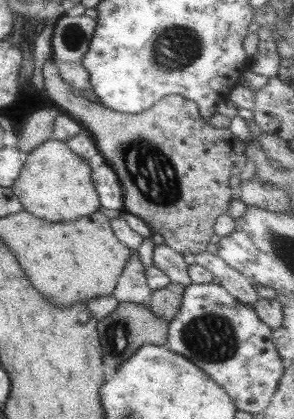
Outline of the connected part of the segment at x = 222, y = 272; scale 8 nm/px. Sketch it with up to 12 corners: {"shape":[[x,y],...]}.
{"shape":[[204,251],[194,262],[220,280],[238,302],[254,304],[255,286],[218,256]]}

